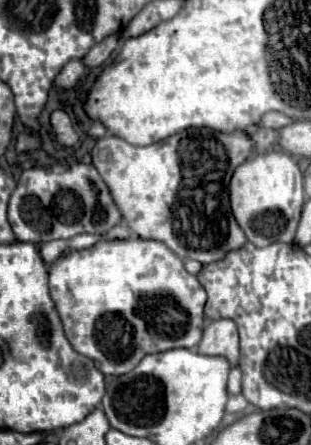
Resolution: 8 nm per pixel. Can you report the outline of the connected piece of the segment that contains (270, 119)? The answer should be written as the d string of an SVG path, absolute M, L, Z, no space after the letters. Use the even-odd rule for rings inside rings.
M271 111L271 113L265 113L263 119L257 125L259 127L273 127L273 129L277 129L277 127L283 127L283 125L289 125L289 123L291 123L291 119L287 115Z

